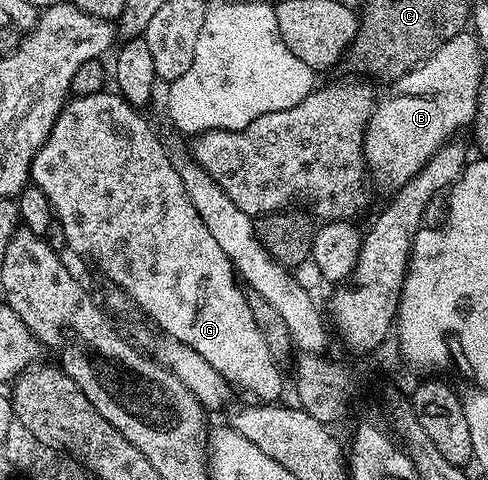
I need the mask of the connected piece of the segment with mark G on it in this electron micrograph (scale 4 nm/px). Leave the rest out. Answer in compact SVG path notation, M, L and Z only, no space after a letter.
M104 90L90 96L74 95L61 109L57 121L53 124L51 134L35 154L31 173L32 183L39 190L43 190L43 194L47 194L53 207L56 223L63 226L66 245L70 249L73 247L81 256L90 256L101 267L102 274L115 287L122 288L143 311L147 312L150 318L165 331L162 333L168 339L183 342L187 346L191 346L191 350L195 350L197 354L203 354L203 358L207 358L207 362L211 362L211 366L215 366L215 370L219 370L219 374L228 380L230 385L237 387L238 384L239 387L246 388L247 391L255 395L252 397L258 401L280 401L282 399L280 397L281 372L277 369L280 367L278 361L273 359L267 342L263 342L263 334L255 322L255 317L251 314L251 306L245 297L246 289L239 283L239 277L233 271L233 263L229 261L227 254L223 254L223 249L219 246L219 242L215 242L211 230L207 230L203 218L199 218L199 210L195 210L195 206L191 204L191 198L187 194L187 190L183 188L179 174L175 174L175 166L171 166L170 149L165 148L164 142L157 137L156 130L141 115L142 113L138 109L134 108L132 104L128 104L120 94L113 90Z

